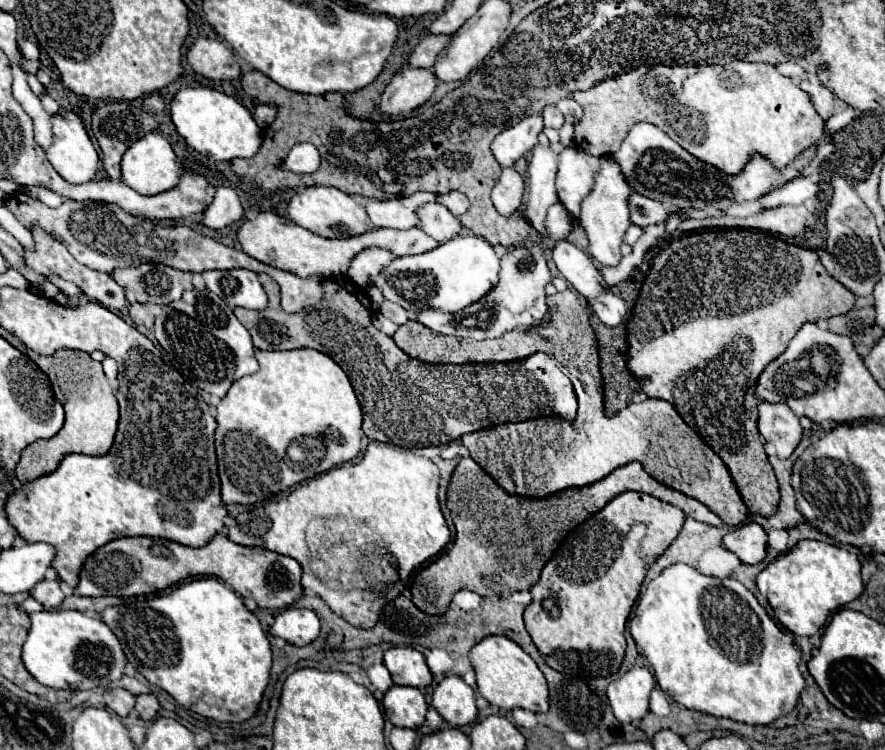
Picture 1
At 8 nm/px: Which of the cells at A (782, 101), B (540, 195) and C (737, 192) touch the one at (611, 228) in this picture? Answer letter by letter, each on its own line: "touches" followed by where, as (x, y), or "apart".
A: touches (605, 154)
B: apart
C: touches (622, 173)

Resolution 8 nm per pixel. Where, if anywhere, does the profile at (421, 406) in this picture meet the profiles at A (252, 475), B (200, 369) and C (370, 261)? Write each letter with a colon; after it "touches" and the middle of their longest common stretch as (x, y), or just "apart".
A: touches (336, 364)
B: touches (245, 327)
C: touches (355, 282)

